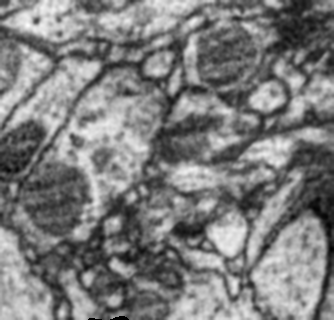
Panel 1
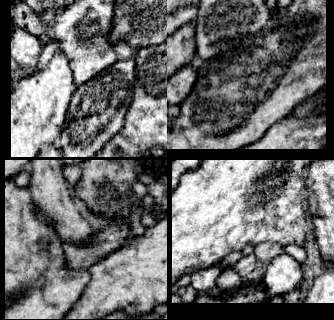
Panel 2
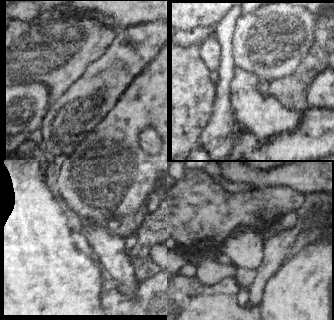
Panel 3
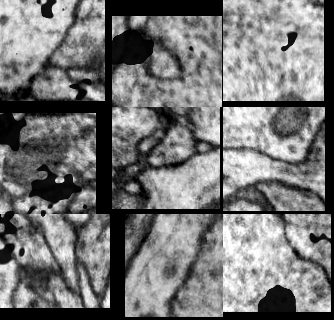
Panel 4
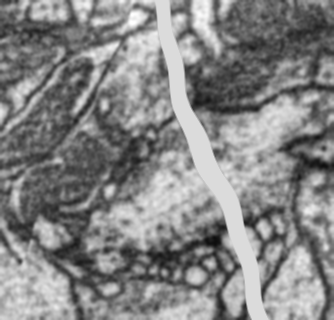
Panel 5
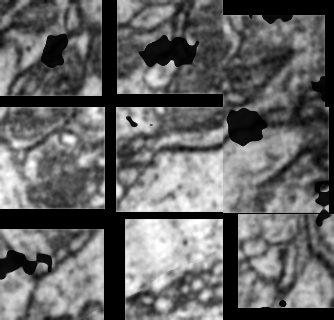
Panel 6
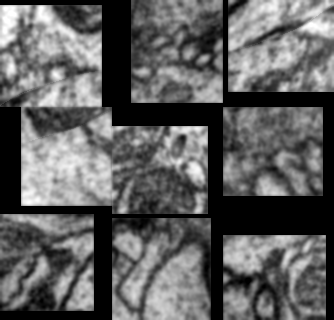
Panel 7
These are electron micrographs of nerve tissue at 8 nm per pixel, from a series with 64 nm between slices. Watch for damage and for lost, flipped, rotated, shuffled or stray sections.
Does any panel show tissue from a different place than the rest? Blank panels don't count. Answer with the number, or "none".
4

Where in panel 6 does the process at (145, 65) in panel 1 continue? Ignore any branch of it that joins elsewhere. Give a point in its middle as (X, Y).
(160, 75)

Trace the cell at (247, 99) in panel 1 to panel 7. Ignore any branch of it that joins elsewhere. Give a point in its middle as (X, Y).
(271, 190)

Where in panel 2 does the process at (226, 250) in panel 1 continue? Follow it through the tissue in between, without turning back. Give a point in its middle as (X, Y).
(285, 276)

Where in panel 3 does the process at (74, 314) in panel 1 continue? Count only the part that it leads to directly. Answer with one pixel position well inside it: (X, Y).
(111, 251)

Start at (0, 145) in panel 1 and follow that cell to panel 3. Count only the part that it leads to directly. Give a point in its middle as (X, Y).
(69, 119)

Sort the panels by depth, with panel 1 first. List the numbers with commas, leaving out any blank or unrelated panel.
1, 3, 7, 5, 6, 2

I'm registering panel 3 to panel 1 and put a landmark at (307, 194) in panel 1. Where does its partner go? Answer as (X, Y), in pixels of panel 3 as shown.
(326, 217)

